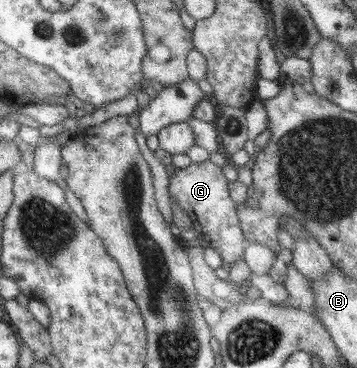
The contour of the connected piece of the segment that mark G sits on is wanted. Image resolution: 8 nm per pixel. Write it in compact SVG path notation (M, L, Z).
M207 160L202 163L190 163L183 169L175 168L173 175L168 177L168 183L170 199L192 217L205 245L218 252L223 266L226 268L229 264L239 262L248 242L244 241L238 224L237 205L229 198L229 182L222 173L221 163Z

